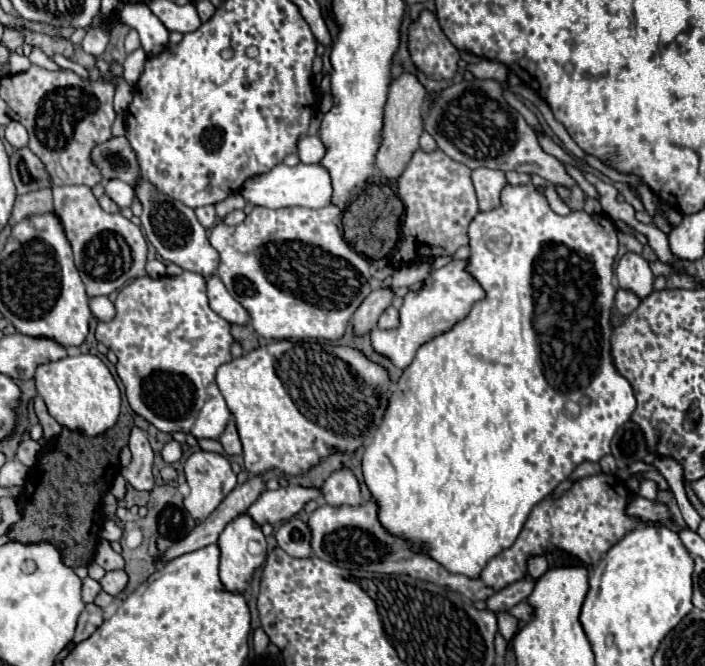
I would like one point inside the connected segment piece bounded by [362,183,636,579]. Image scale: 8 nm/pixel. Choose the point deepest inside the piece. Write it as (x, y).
(480, 430)

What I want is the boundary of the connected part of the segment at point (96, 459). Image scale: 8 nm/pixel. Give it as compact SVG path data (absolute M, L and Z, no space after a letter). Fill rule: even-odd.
M122 413L116 425L98 437L86 437L80 431L62 429L56 441L44 445L36 463L37 469L34 469L18 499L22 519L10 527L10 539L20 543L48 541L62 551L66 565L90 565L100 541L100 525L104 523L102 493L110 487L114 475L114 469L110 469L112 461L120 461L118 453L128 443L132 425L132 415ZM42 467L50 467L51 476L48 469Z

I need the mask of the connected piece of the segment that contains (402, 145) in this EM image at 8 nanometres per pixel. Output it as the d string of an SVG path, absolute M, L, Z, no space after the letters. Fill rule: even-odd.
M402 73L392 85L386 99L384 109L384 125L382 125L382 145L376 153L376 167L388 181L396 181L406 169L412 153L418 149L418 139L424 131L422 125L422 105L426 99L426 89L418 83L418 79L410 73Z

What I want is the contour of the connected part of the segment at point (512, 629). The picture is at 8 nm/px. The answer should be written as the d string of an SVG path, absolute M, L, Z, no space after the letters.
M498 613L498 625L500 625L500 635L506 641L510 641L518 631L518 621L510 613Z

